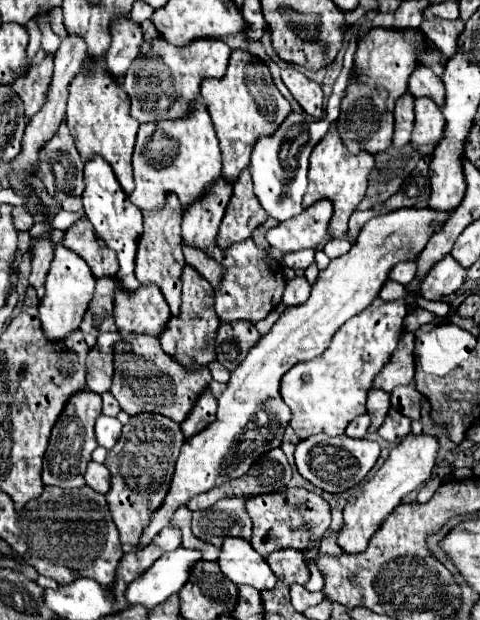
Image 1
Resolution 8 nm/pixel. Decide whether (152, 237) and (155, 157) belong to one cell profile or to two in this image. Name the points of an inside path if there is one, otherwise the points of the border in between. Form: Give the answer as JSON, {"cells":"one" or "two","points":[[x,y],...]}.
{"cells":"two","points":[[142,211],[156,211],[156,209],[164,207],[165,198],[169,192],[179,197],[184,208]]}

